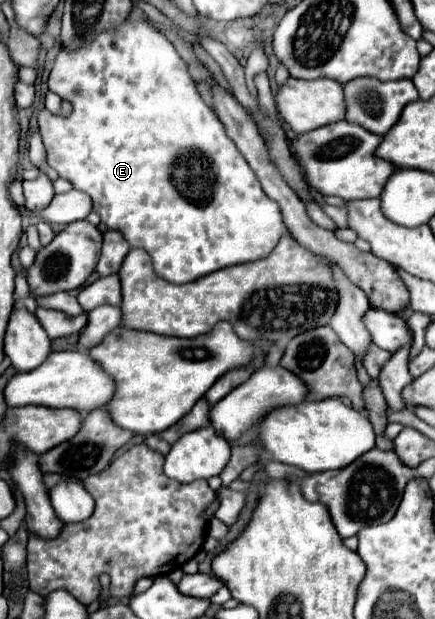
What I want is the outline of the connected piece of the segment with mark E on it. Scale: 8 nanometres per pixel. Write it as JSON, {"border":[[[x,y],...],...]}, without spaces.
{"border":[[[125,19],[119,27],[105,31],[103,35],[97,35],[91,43],[85,43],[77,51],[67,51],[63,47],[57,55],[57,61],[53,65],[53,71],[51,71],[47,83],[49,83],[49,91],[57,93],[61,99],[71,101],[71,105],[73,105],[73,113],[69,117],[57,117],[57,115],[37,117],[43,145],[47,149],[47,163],[55,171],[59,171],[59,177],[67,179],[73,185],[73,189],[83,191],[93,199],[93,211],[97,211],[101,215],[101,221],[109,229],[123,231],[123,237],[129,241],[131,247],[145,249],[151,255],[153,269],[161,279],[171,281],[171,283],[187,283],[187,281],[195,281],[203,275],[209,275],[217,269],[225,269],[225,267],[239,265],[239,263],[259,261],[273,251],[273,247],[279,243],[281,237],[291,237],[287,227],[283,227],[283,215],[279,211],[279,205],[263,193],[261,183],[257,181],[255,173],[251,171],[251,167],[247,165],[247,161],[243,159],[243,155],[239,153],[235,143],[227,137],[223,123],[217,119],[217,115],[211,111],[211,107],[205,105],[205,101],[199,97],[197,83],[191,79],[187,65],[177,55],[175,47],[151,25],[147,25],[143,21]]]}

